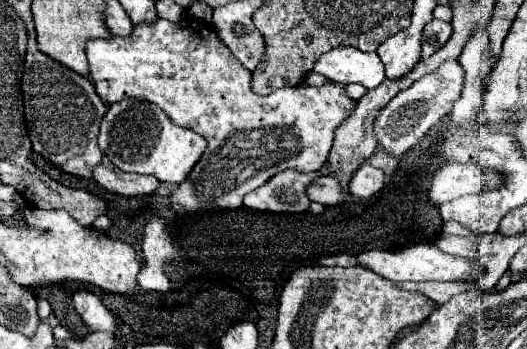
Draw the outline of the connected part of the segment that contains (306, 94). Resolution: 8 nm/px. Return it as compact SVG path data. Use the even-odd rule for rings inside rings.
M184 17L181 22L169 22L169 20L161 20L157 18L155 22L143 22L139 26L135 26L133 34L127 36L127 38L119 38L119 36L113 36L113 40L89 40L87 42L87 60L89 60L89 70L91 70L91 80L95 82L95 90L99 94L99 98L105 102L105 104L113 104L113 102L119 102L127 96L131 98L143 98L143 100L149 100L153 104L157 104L159 108L163 108L167 112L167 116L183 126L183 128L191 128L193 132L205 136L207 140L207 150L205 154L201 156L199 164L195 164L195 168L189 172L187 180L181 182L179 186L175 186L169 194L169 208L175 216L185 216L185 214L195 214L195 212L201 212L201 210L213 210L213 208L239 208L243 204L243 196L255 188L259 188L261 184L265 184L265 180L269 180L271 176L275 176L277 172L281 170L287 170L287 168L297 168L301 172L315 172L319 170L327 156L329 156L329 150L331 150L331 144L333 144L333 134L335 134L335 128L349 116L349 112L355 108L355 102L351 98L347 98L347 94L343 92L343 86L341 84L325 84L321 88L313 88L313 86L295 86L295 87L283 87L277 89L267 96L257 96L249 82L251 82L251 72L245 70L245 66L233 58L233 52L217 38L215 30L207 26L205 23L200 23L195 19L189 19Z

